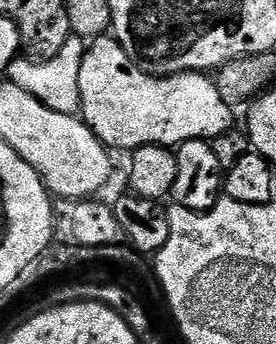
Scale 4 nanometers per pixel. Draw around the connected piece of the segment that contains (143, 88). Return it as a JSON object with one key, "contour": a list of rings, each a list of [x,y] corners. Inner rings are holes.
{"contour":[[[112,37],[94,39],[88,44],[79,69],[79,93],[81,94],[80,114],[83,122],[94,131],[106,148],[129,147],[136,149],[145,146],[176,148],[192,139],[212,141],[224,131],[234,126],[233,115],[229,112],[226,96],[216,82],[209,80],[205,73],[169,73],[166,79],[148,75],[133,67],[134,56],[129,55],[121,44]]]}

